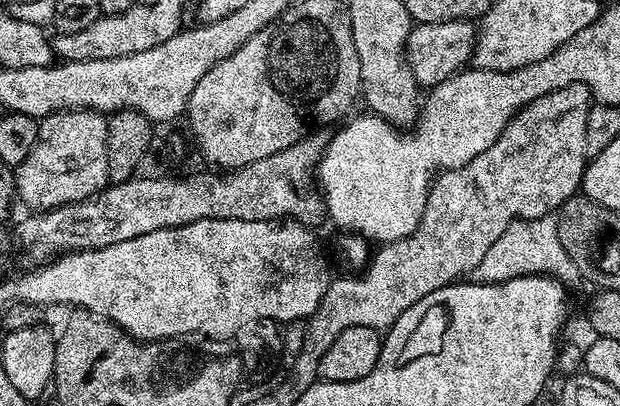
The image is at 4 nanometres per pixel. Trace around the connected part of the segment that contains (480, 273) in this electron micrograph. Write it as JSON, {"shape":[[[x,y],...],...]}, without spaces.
{"shape":[[[552,216],[521,220],[507,228],[502,238],[486,250],[486,258],[478,262],[470,276],[477,284],[501,284],[510,278],[541,274],[552,276],[565,286],[573,286],[582,280],[578,266],[574,266],[570,254],[566,254],[566,246],[562,246],[562,238],[558,238],[558,226]]]}

